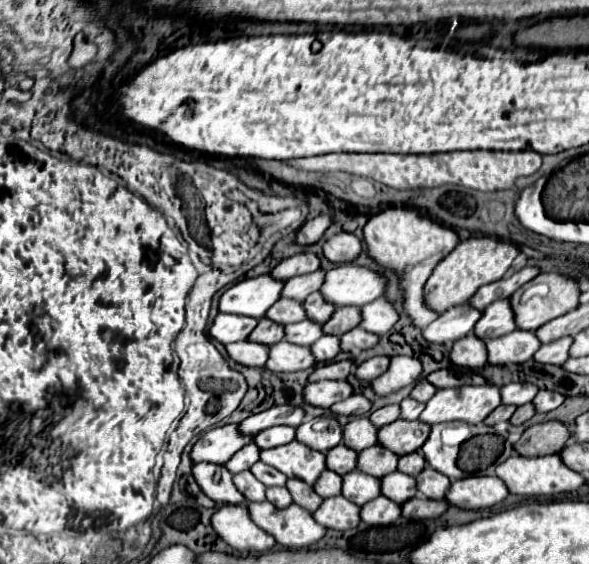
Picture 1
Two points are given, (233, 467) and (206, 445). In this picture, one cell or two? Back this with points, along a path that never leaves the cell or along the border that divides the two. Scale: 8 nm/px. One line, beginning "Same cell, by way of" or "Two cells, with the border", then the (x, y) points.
Two cells, with the border (225, 465), (232, 458), (232, 455), (236, 454), (236, 451), (239, 451), (244, 445), (253, 440)

